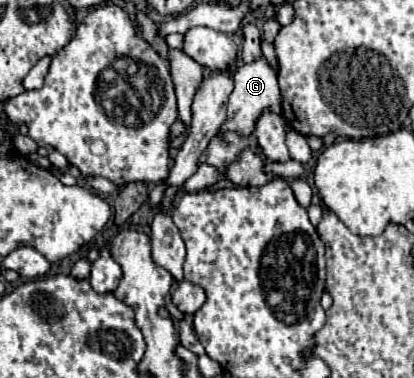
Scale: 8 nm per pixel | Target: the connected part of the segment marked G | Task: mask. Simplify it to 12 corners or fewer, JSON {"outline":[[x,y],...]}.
{"outline":[[265,56],[237,68],[221,130],[255,130],[281,112],[277,72]]}

